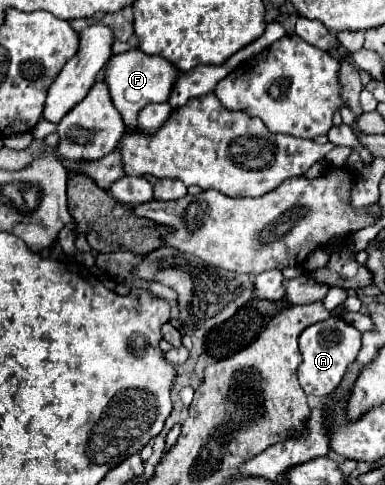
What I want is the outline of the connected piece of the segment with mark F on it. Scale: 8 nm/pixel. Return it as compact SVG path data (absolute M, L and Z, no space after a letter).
M131 49L127 53L113 55L109 59L107 71L105 71L105 81L109 85L111 99L113 99L117 111L121 113L121 117L125 121L127 133L137 131L137 117L139 117L139 111L145 105L149 105L149 103L167 103L169 101L169 93L173 91L173 85L175 85L177 77L179 77L179 71L175 69L175 65L171 65L163 57L147 55L139 49Z

